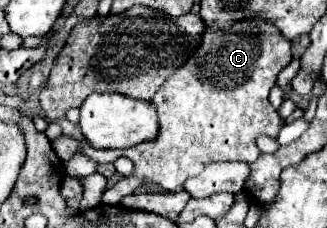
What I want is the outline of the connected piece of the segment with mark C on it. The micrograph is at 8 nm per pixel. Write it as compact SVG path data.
M244 19L238 23L232 23L230 27L222 31L214 31L212 27L204 27L202 43L196 49L196 53L182 65L178 71L174 71L166 83L158 89L158 93L152 97L152 105L158 113L158 137L154 141L138 143L130 149L88 149L82 141L82 153L92 157L98 163L110 163L118 157L128 157L134 161L136 171L130 177L120 179L114 187L106 189L102 195L102 203L106 205L118 205L122 197L132 195L134 189L142 185L142 181L150 179L156 181L166 191L176 191L180 183L184 183L190 177L196 177L208 163L214 161L246 161L252 163L258 159L260 151L256 147L258 135L276 137L282 119L276 113L276 109L270 105L268 109L268 93L276 85L278 73L292 61L292 41L286 39L278 27L274 27L266 19Z

